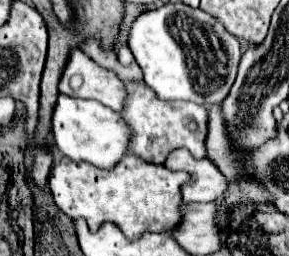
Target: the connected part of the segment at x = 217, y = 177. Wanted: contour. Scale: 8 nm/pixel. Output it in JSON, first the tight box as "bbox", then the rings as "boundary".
{"bbox":[164,148,228,204],"boundary":[[[186,148],[174,150],[164,166],[170,170],[184,170],[192,176],[182,188],[182,198],[186,204],[214,202],[228,190],[226,176],[218,170],[218,166],[214,166],[208,158],[194,158]]]}

